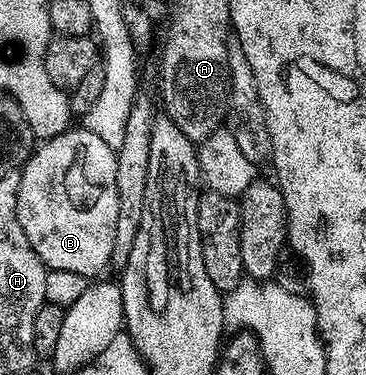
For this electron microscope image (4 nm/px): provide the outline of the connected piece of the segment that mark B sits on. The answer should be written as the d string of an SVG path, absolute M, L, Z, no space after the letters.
M66 129L60 135L56 135L54 139L44 140L34 150L33 154L29 156L29 160L25 163L25 166L20 168L19 174L21 180L19 181L19 193L17 194L19 225L23 225L23 233L31 245L31 249L35 249L35 253L40 257L48 270L67 270L70 273L77 273L86 277L97 277L102 274L100 271L105 266L107 268L110 266L113 257L113 246L115 245L115 221L119 221L119 193L115 189L116 164L117 152L114 148L107 145L107 141L103 141L103 137L99 137L88 129L82 129L82 131Z

